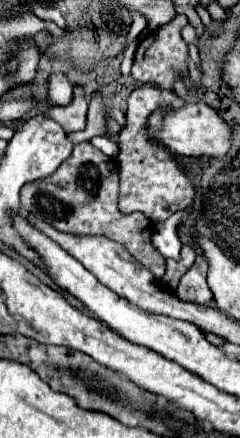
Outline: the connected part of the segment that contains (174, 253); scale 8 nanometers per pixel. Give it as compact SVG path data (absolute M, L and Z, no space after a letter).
M184 209L184 211L178 211L178 215L172 215L168 217L166 221L162 223L156 223L154 225L154 235L152 235L152 243L154 247L168 259L178 259L180 257L180 249L182 249L182 243L178 239L178 225L182 223L182 219L190 213L190 209Z

